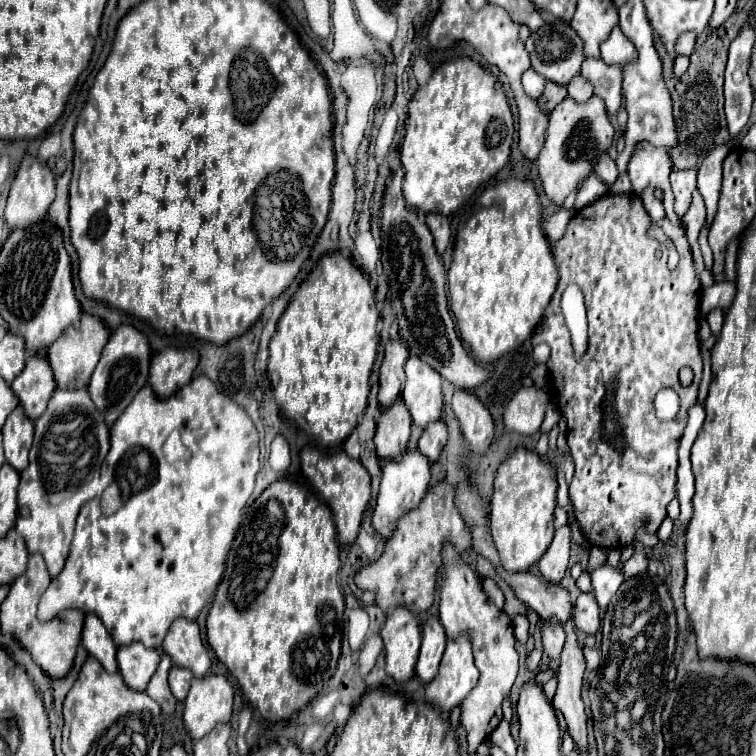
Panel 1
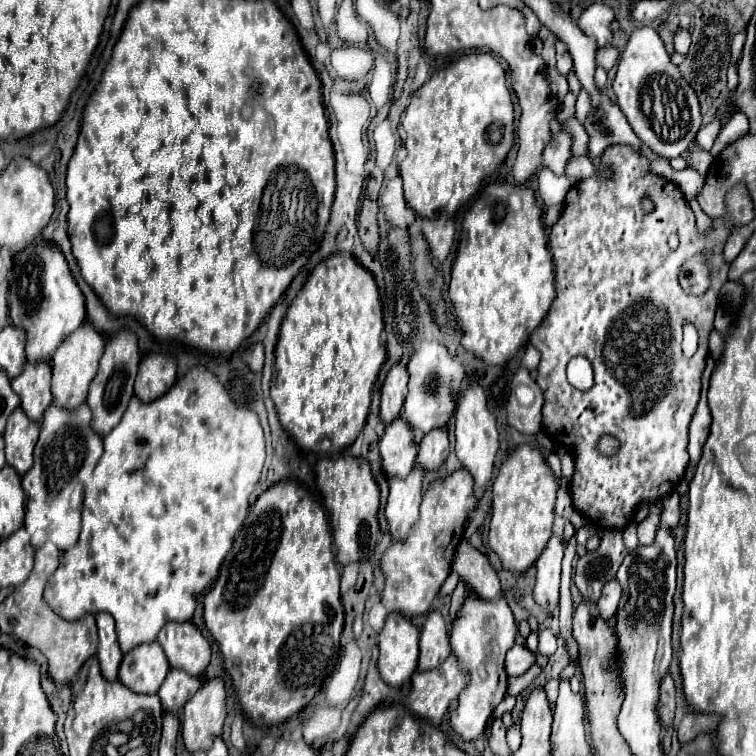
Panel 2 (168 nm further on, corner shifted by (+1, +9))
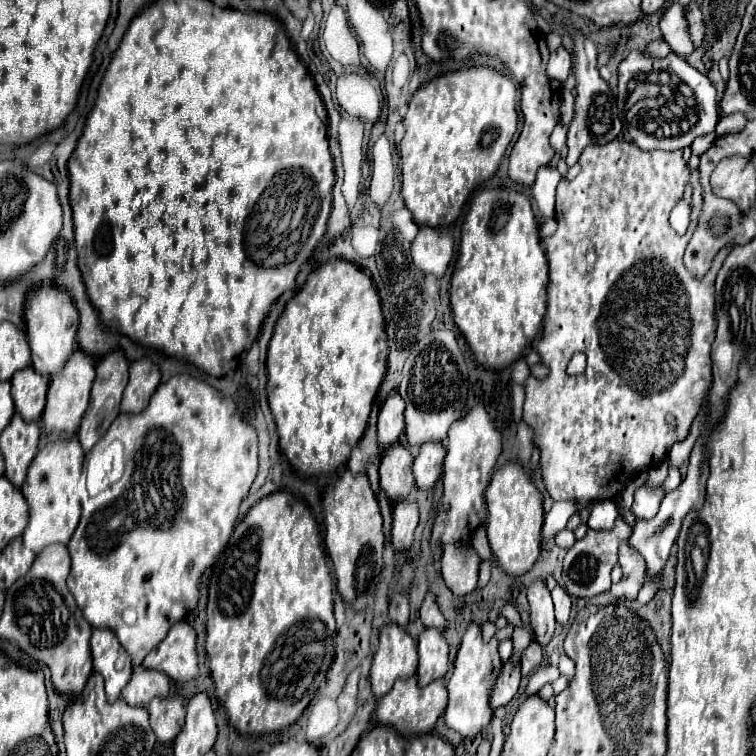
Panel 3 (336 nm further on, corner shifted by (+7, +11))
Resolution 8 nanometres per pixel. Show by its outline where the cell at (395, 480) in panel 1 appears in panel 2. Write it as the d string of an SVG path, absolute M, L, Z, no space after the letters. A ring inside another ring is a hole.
M415 467L405 479L389 479L389 499L385 507L385 517L389 521L389 531L393 541L407 539L413 525L419 521L421 505L421 479L423 471Z

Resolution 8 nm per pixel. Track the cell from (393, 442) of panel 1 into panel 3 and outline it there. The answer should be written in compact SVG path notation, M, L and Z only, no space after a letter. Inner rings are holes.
M395 443L391 447L387 447L383 451L383 457L381 457L381 465L379 465L379 485L381 489L387 493L389 499L397 499L397 497L405 497L409 495L413 489L415 489L415 479L413 479L413 455L409 453L409 449L403 445L403 443Z

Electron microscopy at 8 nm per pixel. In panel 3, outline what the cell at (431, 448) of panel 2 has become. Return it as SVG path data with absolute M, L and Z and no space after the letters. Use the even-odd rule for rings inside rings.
M427 441L421 445L419 455L413 463L415 483L419 489L431 489L439 475L443 473L443 459L445 459L445 447L441 441Z

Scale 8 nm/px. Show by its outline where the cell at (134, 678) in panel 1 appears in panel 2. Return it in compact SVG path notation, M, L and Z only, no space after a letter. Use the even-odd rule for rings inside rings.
M159 643L141 645L123 657L119 669L119 681L135 693L151 695L159 691L169 669L171 665L167 663L167 657L163 655Z

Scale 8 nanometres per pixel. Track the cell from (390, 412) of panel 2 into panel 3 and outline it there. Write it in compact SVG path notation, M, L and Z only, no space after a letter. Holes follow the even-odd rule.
M391 391L381 405L379 421L377 421L379 443L383 447L389 447L389 445L393 445L393 441L401 439L403 429L405 429L403 409L405 409L405 401L401 399L401 395L397 391Z

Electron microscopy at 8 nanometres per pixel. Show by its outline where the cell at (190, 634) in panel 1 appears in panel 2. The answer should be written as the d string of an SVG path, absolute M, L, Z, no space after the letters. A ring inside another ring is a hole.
M167 623L157 643L163 647L171 667L183 669L193 677L201 677L211 661L209 641L191 623Z

